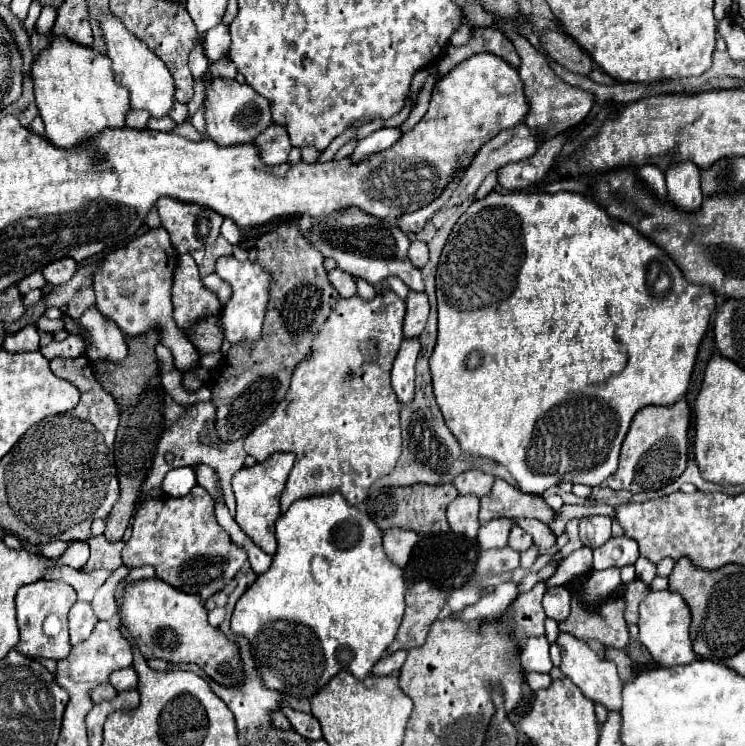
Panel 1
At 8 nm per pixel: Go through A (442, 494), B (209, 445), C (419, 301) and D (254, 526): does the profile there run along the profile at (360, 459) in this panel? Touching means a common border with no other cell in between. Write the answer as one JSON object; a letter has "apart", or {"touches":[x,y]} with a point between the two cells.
{"A":{"touches":[368,495]},"B":{"touches":[244,447]},"C":{"touches":[403,318]},"D":{"touches":[288,473]}}

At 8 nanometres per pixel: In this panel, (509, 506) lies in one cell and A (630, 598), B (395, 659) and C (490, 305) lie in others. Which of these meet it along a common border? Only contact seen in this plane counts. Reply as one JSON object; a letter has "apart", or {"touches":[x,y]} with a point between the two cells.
{"A":"apart","B":"apart","C":{"touches":[527,492]}}

